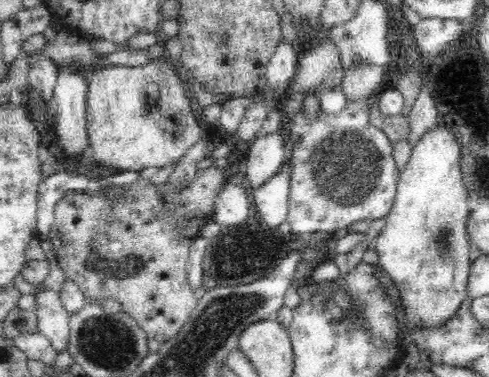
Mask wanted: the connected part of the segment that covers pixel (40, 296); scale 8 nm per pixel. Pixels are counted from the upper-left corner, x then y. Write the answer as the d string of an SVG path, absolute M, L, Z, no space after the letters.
M41 283L34 295L38 332L50 340L56 351L67 352L70 314L63 306L60 294L46 288L42 289Z

